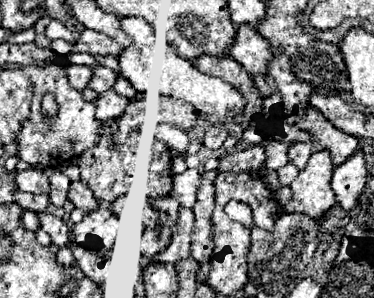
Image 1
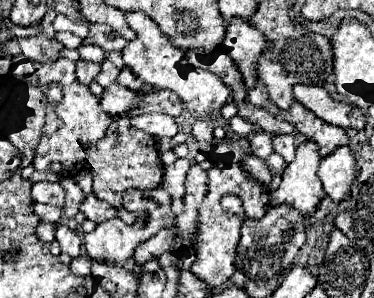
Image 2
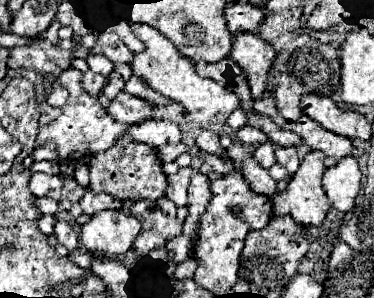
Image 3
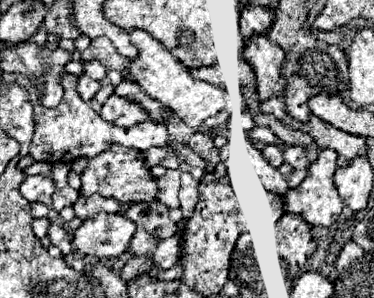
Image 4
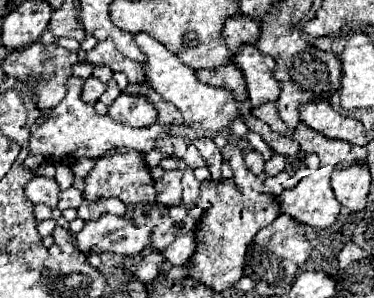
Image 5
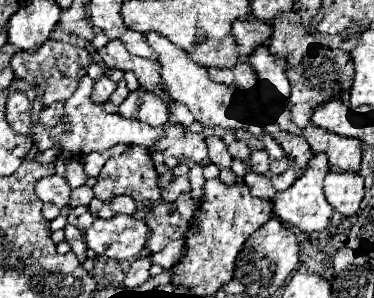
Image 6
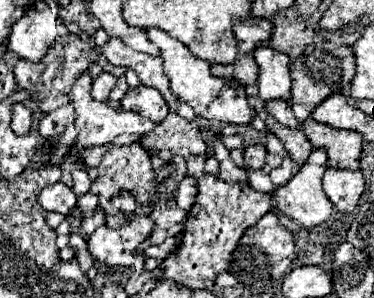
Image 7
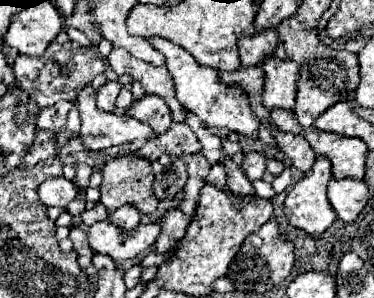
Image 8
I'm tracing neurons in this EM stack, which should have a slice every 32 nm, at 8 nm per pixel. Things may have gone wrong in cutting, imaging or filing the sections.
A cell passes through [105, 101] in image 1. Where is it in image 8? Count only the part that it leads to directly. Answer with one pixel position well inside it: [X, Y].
[153, 110]

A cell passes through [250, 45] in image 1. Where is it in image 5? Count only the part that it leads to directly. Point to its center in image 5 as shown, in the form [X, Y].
[257, 69]

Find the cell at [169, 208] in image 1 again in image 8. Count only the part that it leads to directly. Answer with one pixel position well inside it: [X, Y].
[173, 222]

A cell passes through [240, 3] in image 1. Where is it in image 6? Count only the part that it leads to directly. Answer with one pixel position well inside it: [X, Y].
[249, 33]

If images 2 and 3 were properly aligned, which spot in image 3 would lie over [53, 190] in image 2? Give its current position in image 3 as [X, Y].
[49, 181]

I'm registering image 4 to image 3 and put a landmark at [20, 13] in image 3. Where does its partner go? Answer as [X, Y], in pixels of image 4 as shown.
[6, 16]

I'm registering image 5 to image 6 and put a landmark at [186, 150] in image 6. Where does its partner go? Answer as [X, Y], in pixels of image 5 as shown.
[178, 153]

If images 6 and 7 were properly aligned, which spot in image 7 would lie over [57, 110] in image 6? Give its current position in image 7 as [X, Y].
[59, 117]

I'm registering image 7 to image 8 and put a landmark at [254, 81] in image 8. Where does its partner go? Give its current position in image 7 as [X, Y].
[252, 74]

